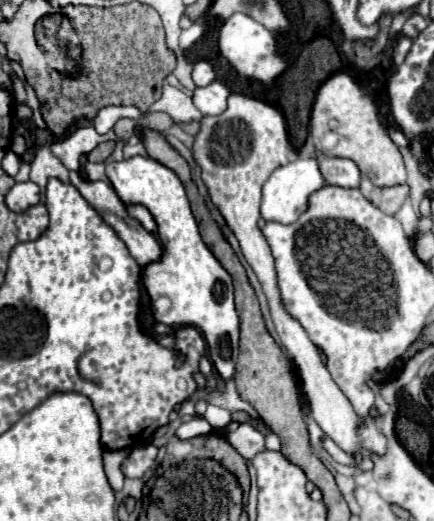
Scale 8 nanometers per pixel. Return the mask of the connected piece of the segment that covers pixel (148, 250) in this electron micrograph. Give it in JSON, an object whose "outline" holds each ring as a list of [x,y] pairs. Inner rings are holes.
{"outline":[[[70,171],[70,184],[76,186],[80,190],[80,194],[84,196],[84,200],[104,218],[104,222],[108,222],[108,226],[112,226],[112,230],[118,234],[118,238],[122,238],[122,242],[128,246],[130,254],[138,260],[138,264],[144,268],[146,264],[154,262],[160,258],[160,244],[156,240],[156,236],[148,230],[144,230],[144,226],[140,226],[140,222],[136,222],[136,218],[132,218],[124,206],[124,202],[118,198],[118,194],[114,192],[114,188],[108,182],[92,182],[92,180],[84,180],[78,171]]]}

